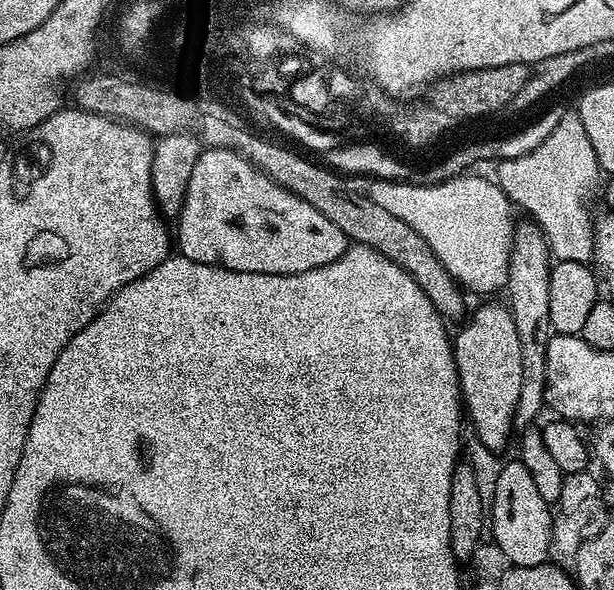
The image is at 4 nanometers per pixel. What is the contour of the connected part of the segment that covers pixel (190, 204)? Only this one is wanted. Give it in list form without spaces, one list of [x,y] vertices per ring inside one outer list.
[[[207,147],[200,152],[197,163],[193,167],[193,176],[189,178],[189,191],[185,191],[185,203],[182,211],[179,212],[177,224],[179,224],[177,249],[182,256],[197,263],[219,265],[223,269],[232,269],[242,273],[280,273],[281,275],[289,275],[290,273],[313,271],[317,267],[325,267],[329,263],[333,263],[349,247],[348,239],[341,231],[341,227],[336,227],[335,224],[329,223],[329,219],[325,219],[325,215],[321,215],[321,211],[317,211],[317,207],[309,207],[309,203],[305,203],[305,199],[301,199],[295,193],[290,193],[285,187],[281,187],[276,181],[269,179],[260,169],[250,165],[234,149],[213,149]]]

